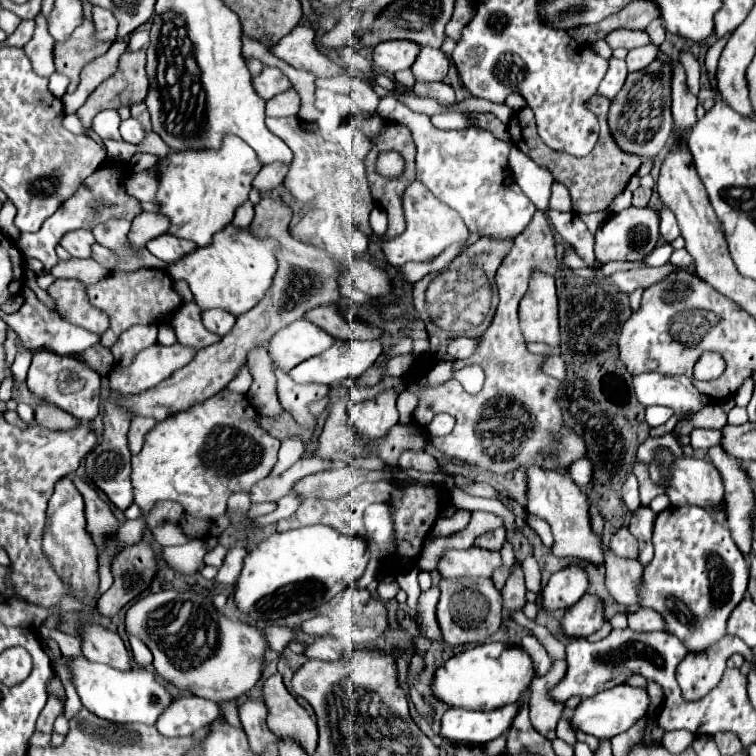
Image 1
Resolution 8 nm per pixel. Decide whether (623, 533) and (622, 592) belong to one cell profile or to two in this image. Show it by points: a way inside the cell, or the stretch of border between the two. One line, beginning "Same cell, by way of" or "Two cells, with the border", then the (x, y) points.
Two cells, with the border (607, 544), (607, 546), (618, 557), (630, 559), (638, 557)

